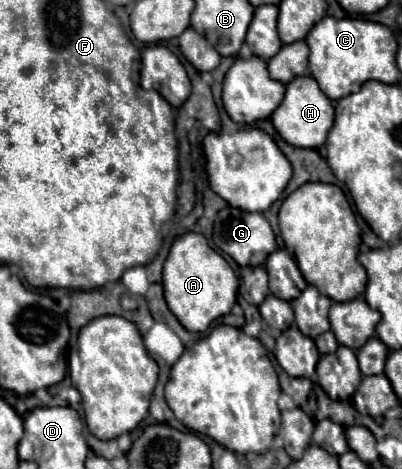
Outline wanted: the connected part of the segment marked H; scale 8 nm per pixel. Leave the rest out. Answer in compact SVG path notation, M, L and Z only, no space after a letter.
M309 75L295 77L293 81L287 83L285 99L271 115L275 129L289 145L299 145L299 147L307 147L307 149L317 149L325 143L327 133L333 127L333 119L335 119L335 109L333 109L331 99L319 89L317 81Z

